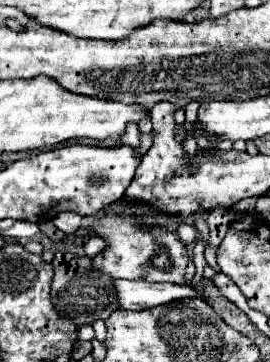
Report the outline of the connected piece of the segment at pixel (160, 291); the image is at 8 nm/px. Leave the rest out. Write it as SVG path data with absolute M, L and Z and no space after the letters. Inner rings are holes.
M115 280L115 294L124 310L139 311L179 298L201 296L199 290L187 284L149 284L145 280Z

